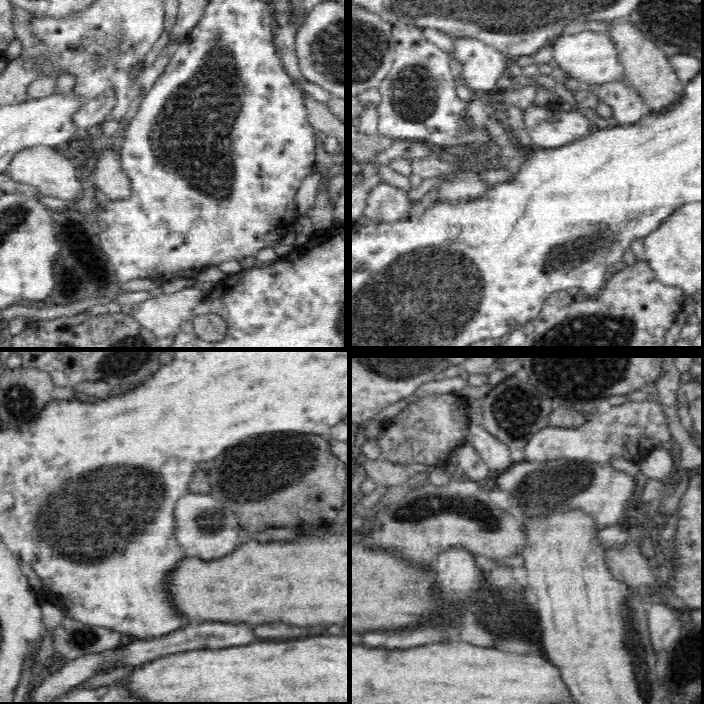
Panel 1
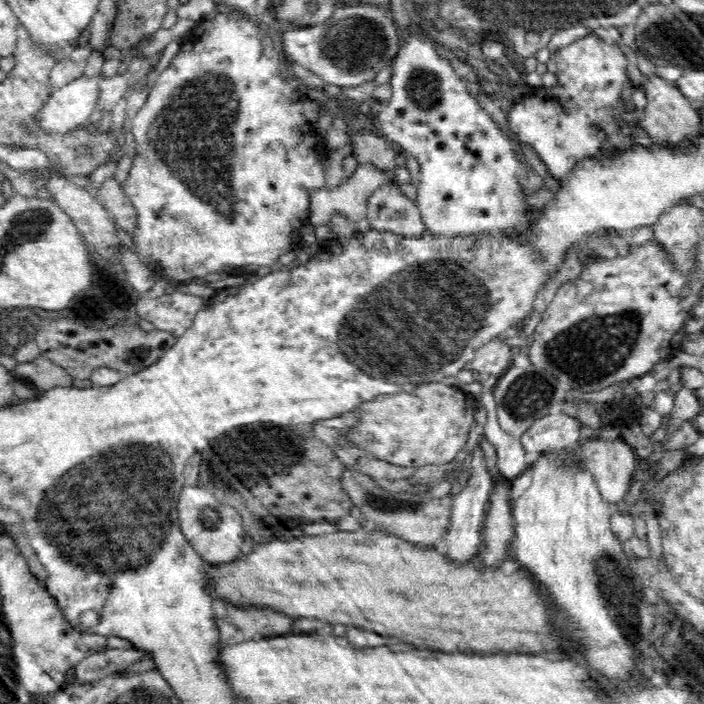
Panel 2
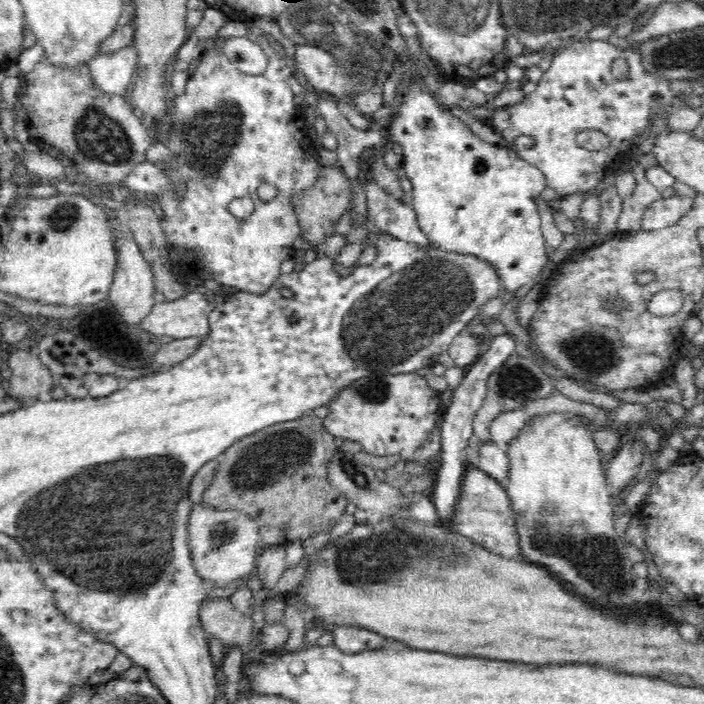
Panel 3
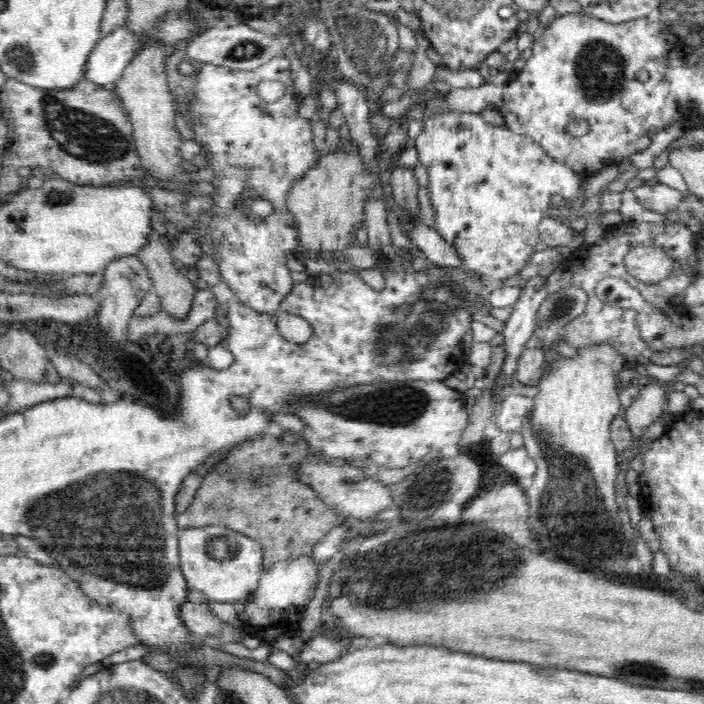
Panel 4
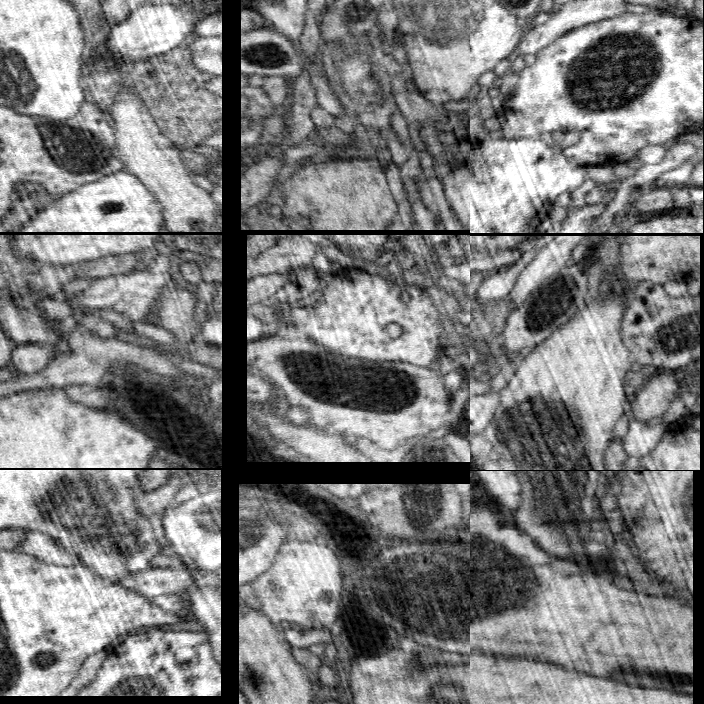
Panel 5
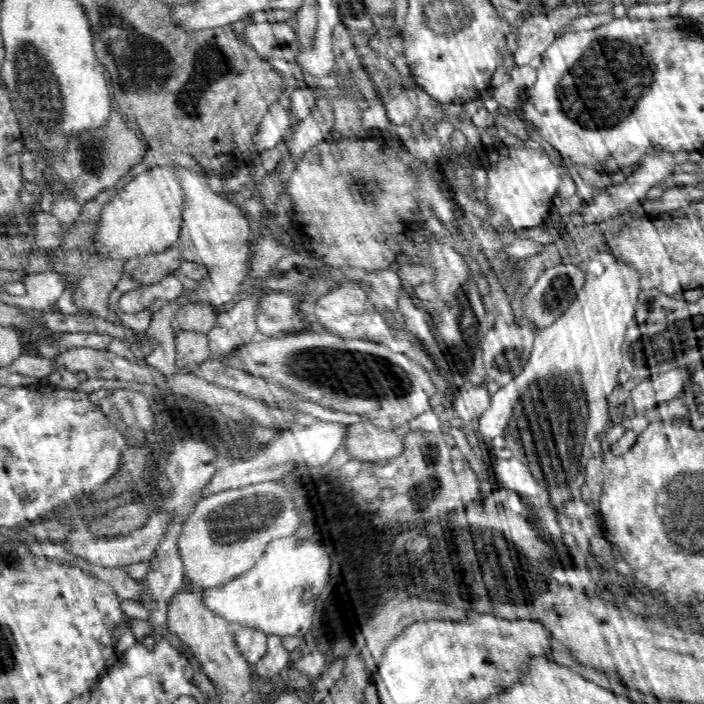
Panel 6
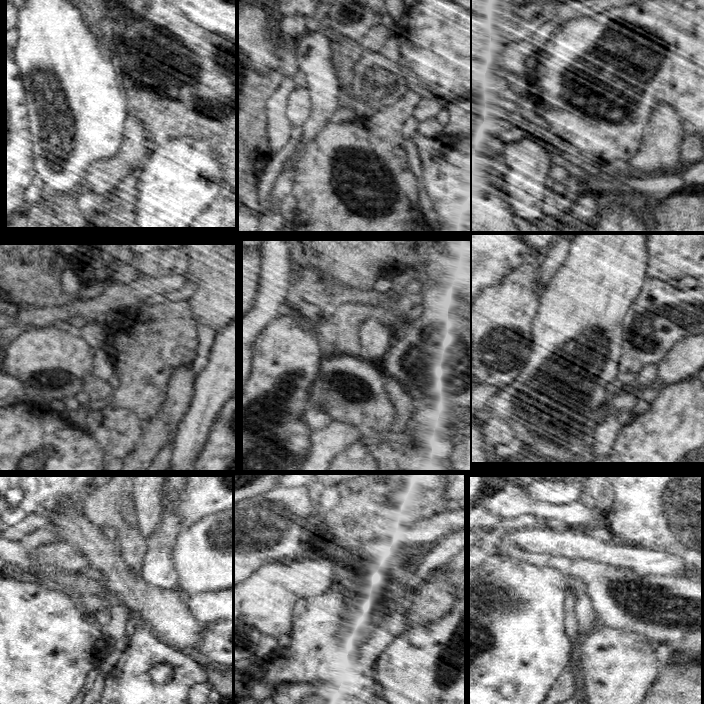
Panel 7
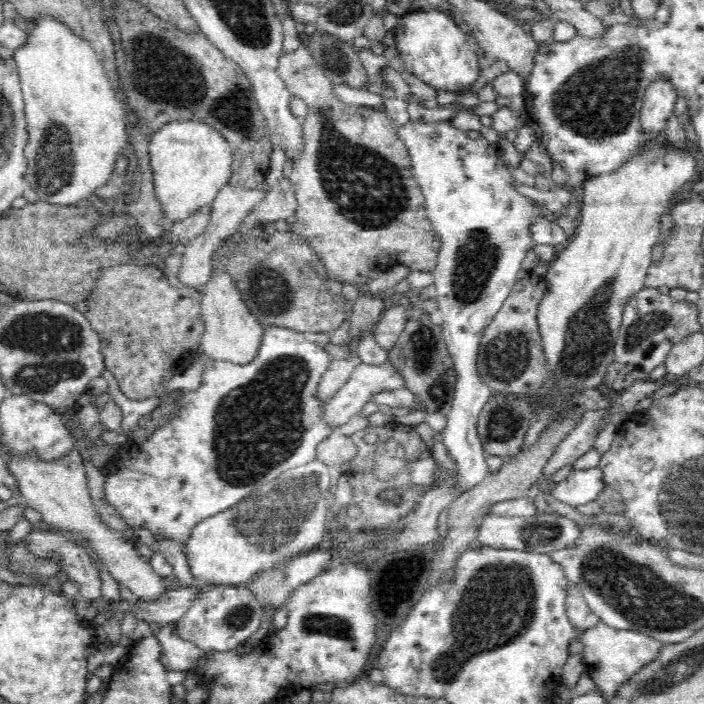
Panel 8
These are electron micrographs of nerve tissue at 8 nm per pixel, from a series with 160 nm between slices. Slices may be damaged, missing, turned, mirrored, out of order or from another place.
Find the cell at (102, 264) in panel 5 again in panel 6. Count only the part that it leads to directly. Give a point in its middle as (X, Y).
(148, 270)

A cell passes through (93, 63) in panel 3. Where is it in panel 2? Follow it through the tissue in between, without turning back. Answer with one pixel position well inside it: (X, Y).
(73, 105)

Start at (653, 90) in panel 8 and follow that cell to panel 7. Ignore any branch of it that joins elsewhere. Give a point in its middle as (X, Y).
(662, 148)

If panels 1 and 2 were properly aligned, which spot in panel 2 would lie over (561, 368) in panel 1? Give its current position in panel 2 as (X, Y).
(566, 361)

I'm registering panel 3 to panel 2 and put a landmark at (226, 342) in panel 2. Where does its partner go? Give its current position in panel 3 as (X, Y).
(239, 349)

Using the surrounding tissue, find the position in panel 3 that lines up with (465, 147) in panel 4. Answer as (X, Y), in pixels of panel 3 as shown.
(459, 163)

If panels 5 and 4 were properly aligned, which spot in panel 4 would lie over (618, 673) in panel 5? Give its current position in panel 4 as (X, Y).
(631, 676)

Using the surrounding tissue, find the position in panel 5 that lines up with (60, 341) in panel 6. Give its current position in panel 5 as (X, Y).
(37, 330)

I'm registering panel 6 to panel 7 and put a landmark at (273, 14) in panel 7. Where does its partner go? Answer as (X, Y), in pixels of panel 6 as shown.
(267, 15)

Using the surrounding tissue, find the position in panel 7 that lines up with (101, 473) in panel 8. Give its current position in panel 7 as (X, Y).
(97, 485)

